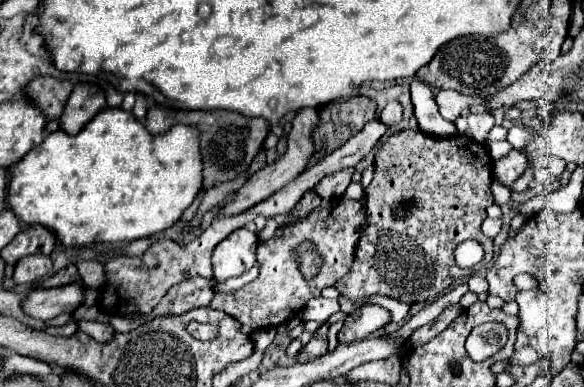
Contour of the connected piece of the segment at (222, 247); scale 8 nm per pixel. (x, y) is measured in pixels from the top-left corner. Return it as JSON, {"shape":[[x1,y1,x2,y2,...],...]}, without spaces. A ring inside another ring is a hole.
{"shape":[[247,228,231,232,225,240,213,250,213,276,217,282,223,282,231,276,239,276,255,264,257,236]]}

